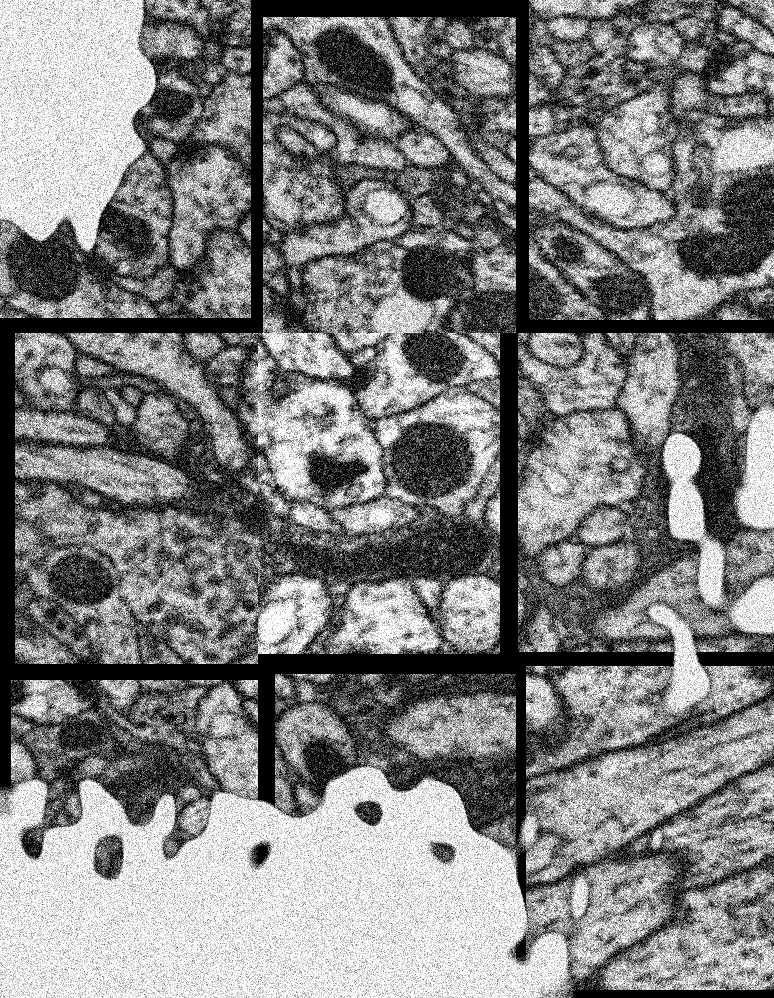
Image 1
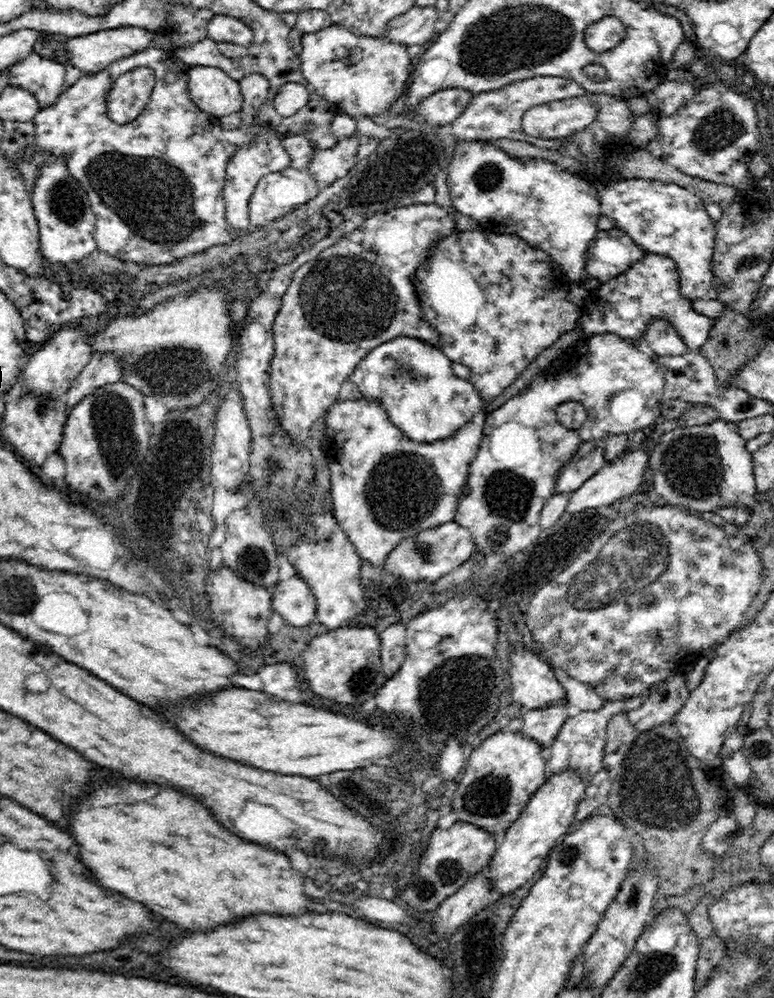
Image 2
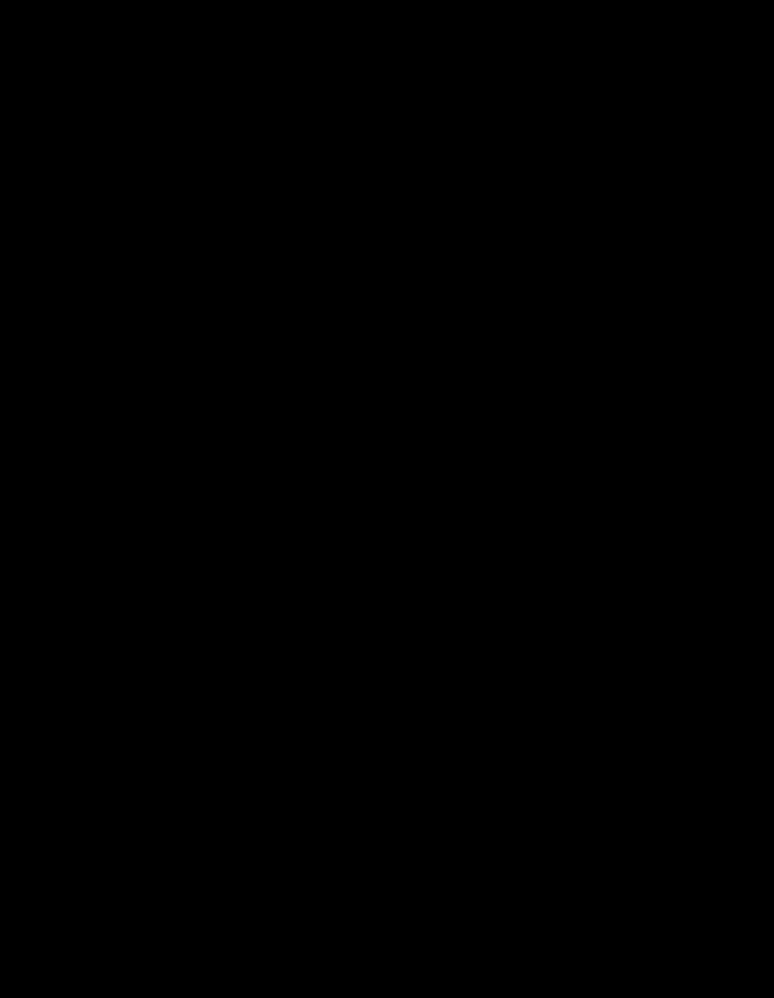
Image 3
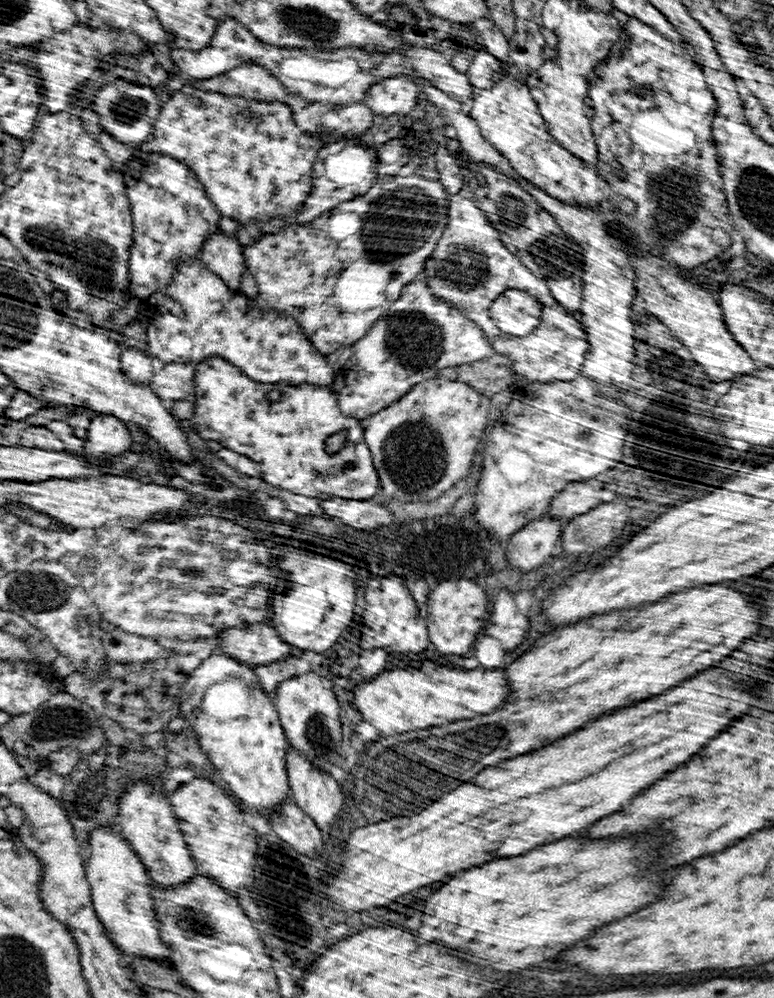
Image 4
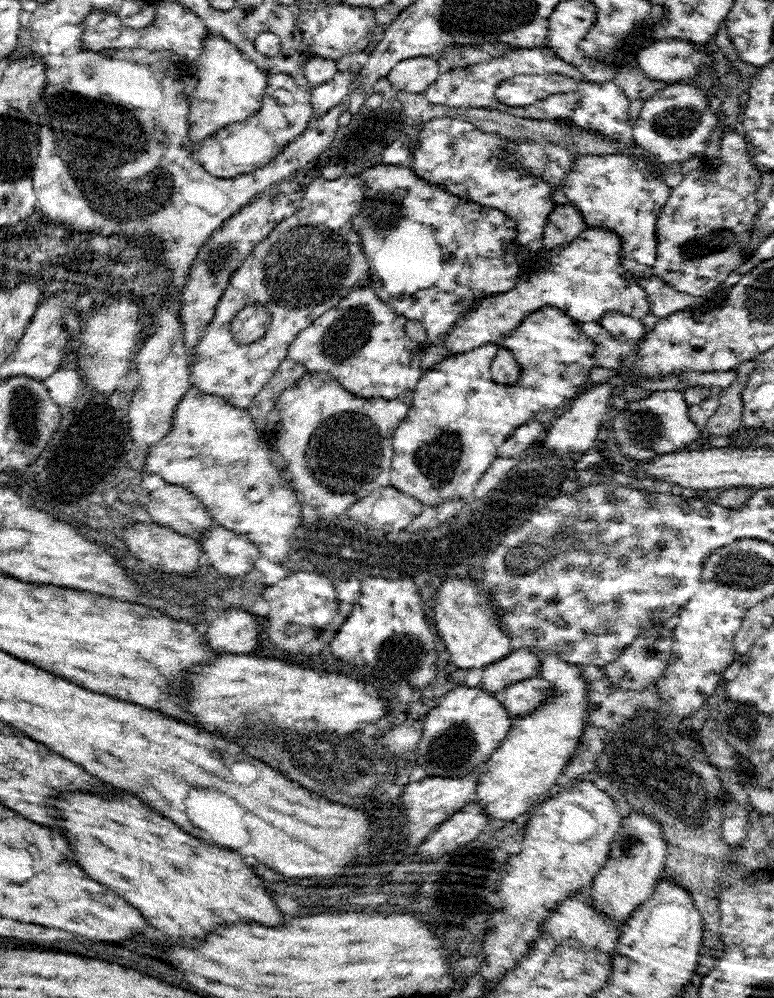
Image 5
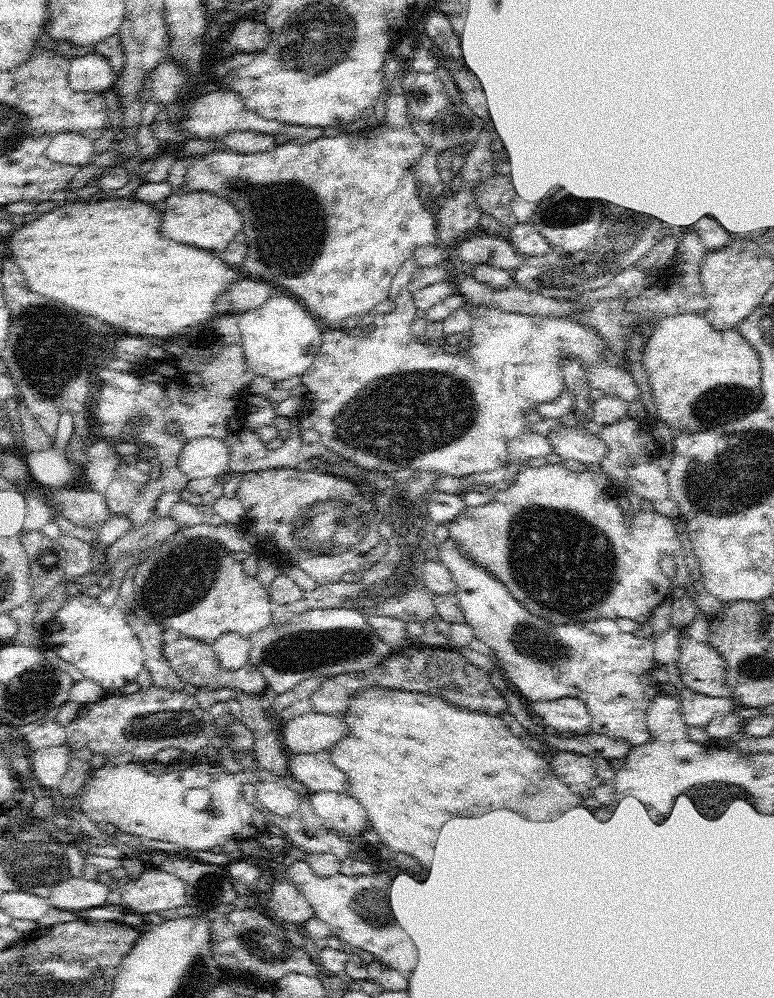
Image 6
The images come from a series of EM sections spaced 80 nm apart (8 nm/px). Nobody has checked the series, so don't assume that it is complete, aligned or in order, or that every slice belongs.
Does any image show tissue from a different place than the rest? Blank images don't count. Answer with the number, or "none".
6

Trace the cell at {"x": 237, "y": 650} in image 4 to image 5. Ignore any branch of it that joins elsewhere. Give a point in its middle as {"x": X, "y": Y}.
{"x": 521, "y": 664}

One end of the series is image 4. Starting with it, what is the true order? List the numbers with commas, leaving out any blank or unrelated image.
4, 1, 5, 2

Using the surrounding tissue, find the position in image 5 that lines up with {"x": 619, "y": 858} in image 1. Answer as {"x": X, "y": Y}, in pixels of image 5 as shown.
{"x": 135, "y": 812}

